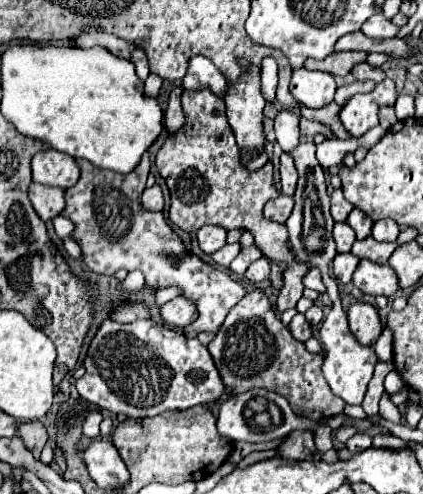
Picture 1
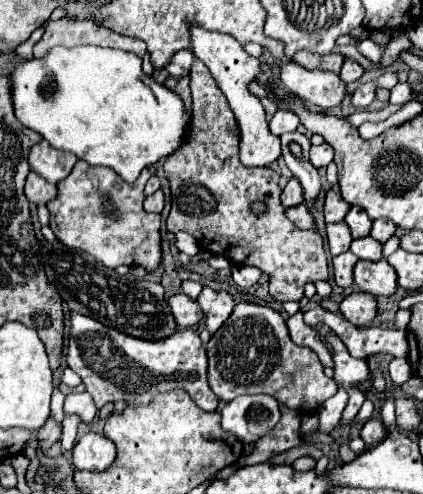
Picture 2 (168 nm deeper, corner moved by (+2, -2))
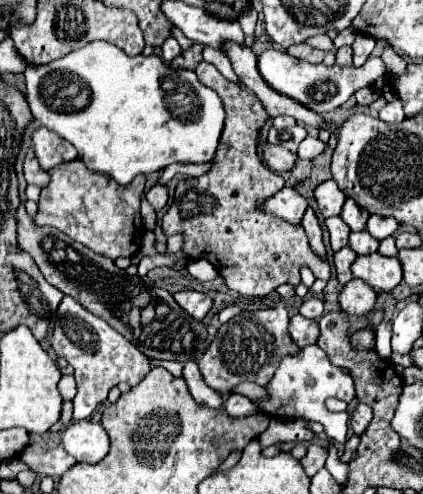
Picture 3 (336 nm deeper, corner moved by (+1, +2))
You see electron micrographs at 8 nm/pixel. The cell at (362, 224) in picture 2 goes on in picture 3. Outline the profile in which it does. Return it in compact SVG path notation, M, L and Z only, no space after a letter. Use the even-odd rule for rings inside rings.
M352 198L346 200L340 216L342 216L342 220L350 226L350 230L354 230L354 232L356 232L356 230L366 230L366 222L368 222L368 218L370 218L370 214L366 212L366 208L358 206Z

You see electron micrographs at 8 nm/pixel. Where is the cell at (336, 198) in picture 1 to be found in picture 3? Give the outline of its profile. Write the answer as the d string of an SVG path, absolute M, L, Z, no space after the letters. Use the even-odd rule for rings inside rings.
M328 180L328 182L322 182L316 190L314 190L314 196L316 196L316 202L318 202L318 208L322 212L324 218L330 218L330 216L336 216L342 212L342 206L346 202L346 196L344 192L338 188L338 184L334 180Z

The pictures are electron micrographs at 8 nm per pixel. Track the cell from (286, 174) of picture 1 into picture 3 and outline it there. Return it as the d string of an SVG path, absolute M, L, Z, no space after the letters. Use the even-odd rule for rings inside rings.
M286 186L278 194L270 196L264 202L260 202L258 208L260 208L260 212L274 214L274 216L284 218L284 220L288 220L292 224L300 224L302 214L308 208L308 202L306 202L306 198L298 190Z

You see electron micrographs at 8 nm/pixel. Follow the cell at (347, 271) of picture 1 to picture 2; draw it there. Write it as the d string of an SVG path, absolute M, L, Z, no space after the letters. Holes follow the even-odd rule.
M351 252L339 254L333 258L333 268L335 268L335 282L341 288L349 288L353 284L353 266L357 258Z

